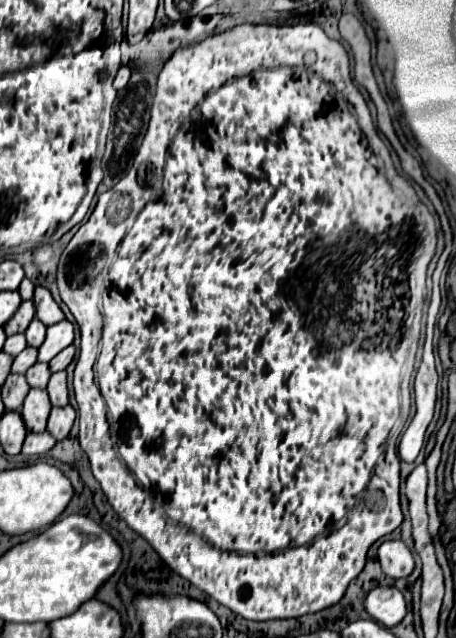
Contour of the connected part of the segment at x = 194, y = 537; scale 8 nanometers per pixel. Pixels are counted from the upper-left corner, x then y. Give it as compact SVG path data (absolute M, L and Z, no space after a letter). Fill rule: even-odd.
M246 23L212 35L200 43L176 49L158 75L148 131L126 174L152 175L152 191L160 189L160 181L162 189L150 201L148 195L140 195L140 199L136 199L136 195L128 191L128 183L120 181L114 189L102 193L90 219L78 229L82 231L82 237L76 237L78 241L64 253L64 261L70 257L74 261L84 255L78 253L84 245L92 243L98 249L102 245L96 261L96 271L100 271L100 275L96 271L88 273L92 275L92 281L84 281L82 287L78 287L72 283L72 277L74 271L78 273L82 269L60 265L56 277L60 297L80 327L80 355L74 367L80 447L88 455L90 469L108 497L108 503L154 547L170 569L206 591L236 615L252 621L302 617L338 603L348 583L362 571L368 547L402 523L398 501L400 459L394 445L411 410L408 379L414 369L418 335L424 323L422 305L429 292L427 269L437 245L435 219L416 195L413 184L394 171L391 149L379 138L366 101L353 84L346 49L324 33L308 33L310 27L314 27L314 23ZM330 45L340 51L340 59L326 57L326 53L330 53ZM356 115L363 128L363 136L371 145L369 149L356 125Z

